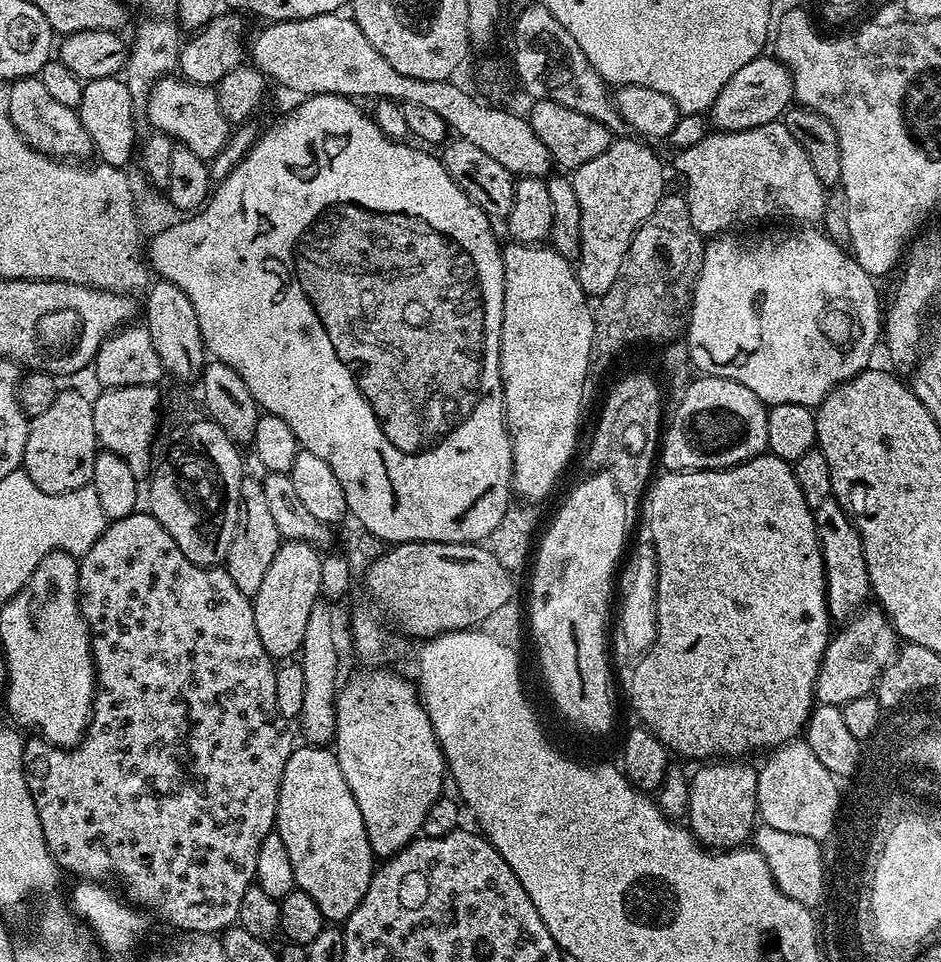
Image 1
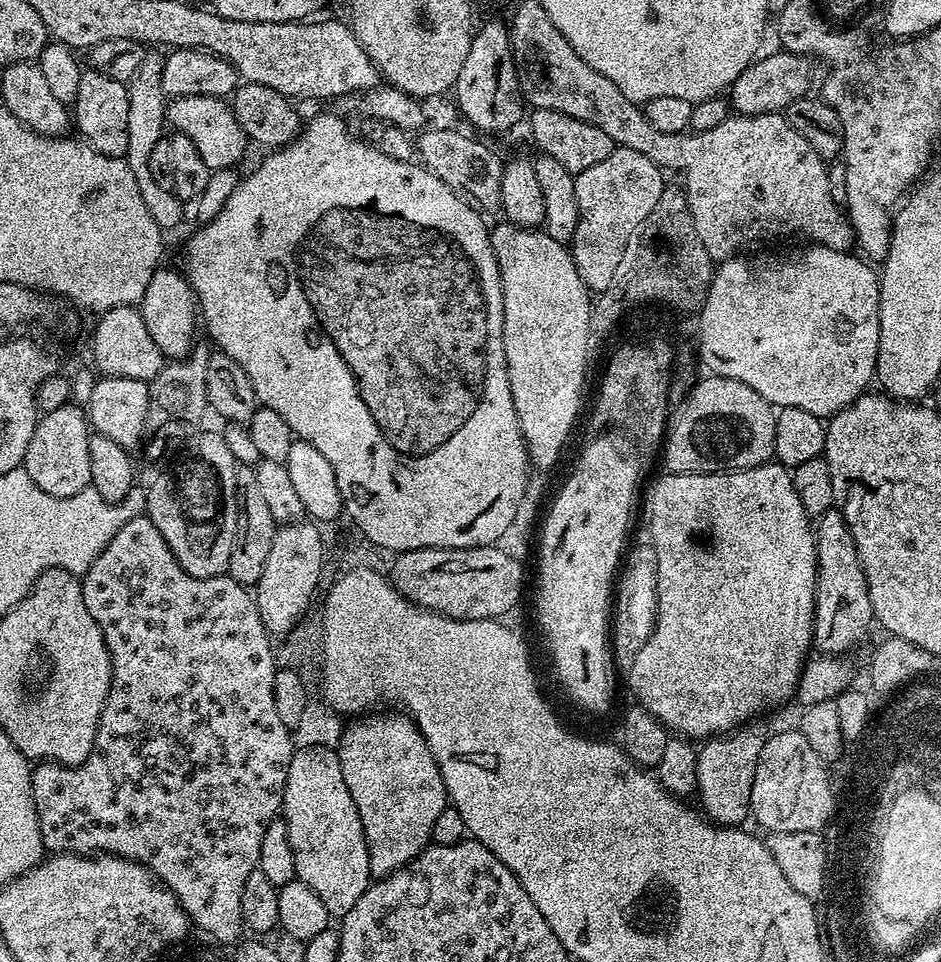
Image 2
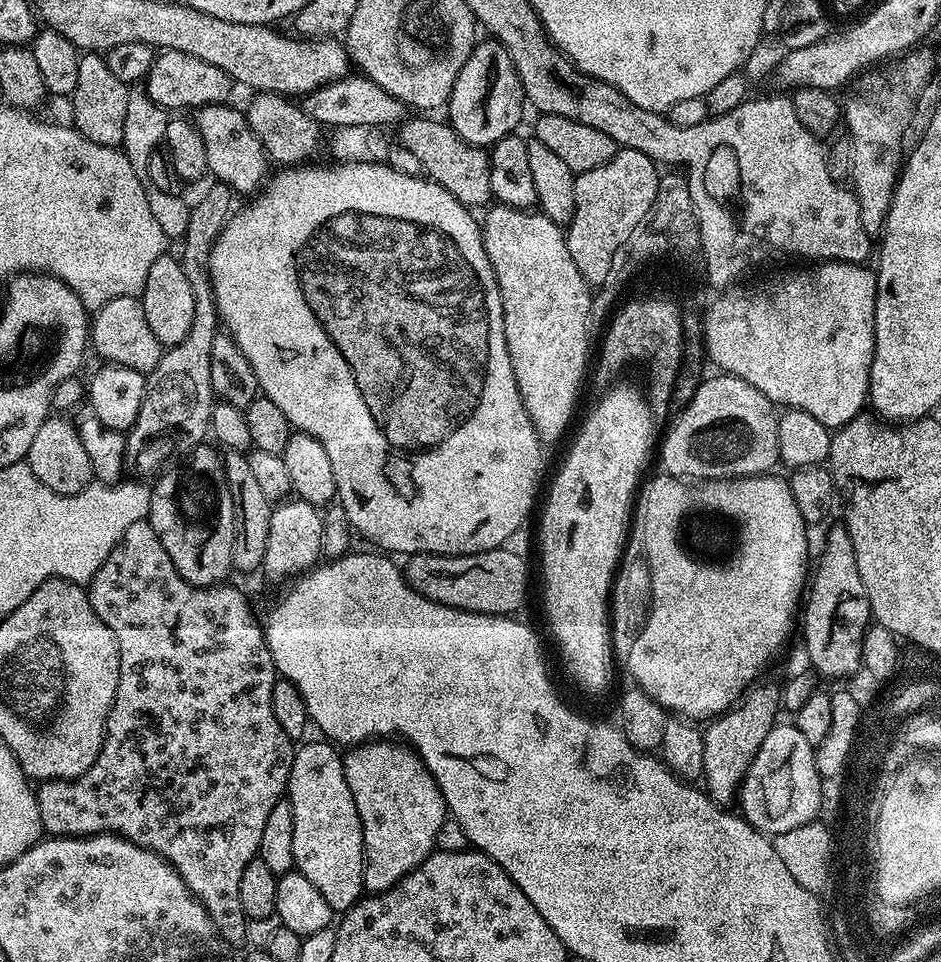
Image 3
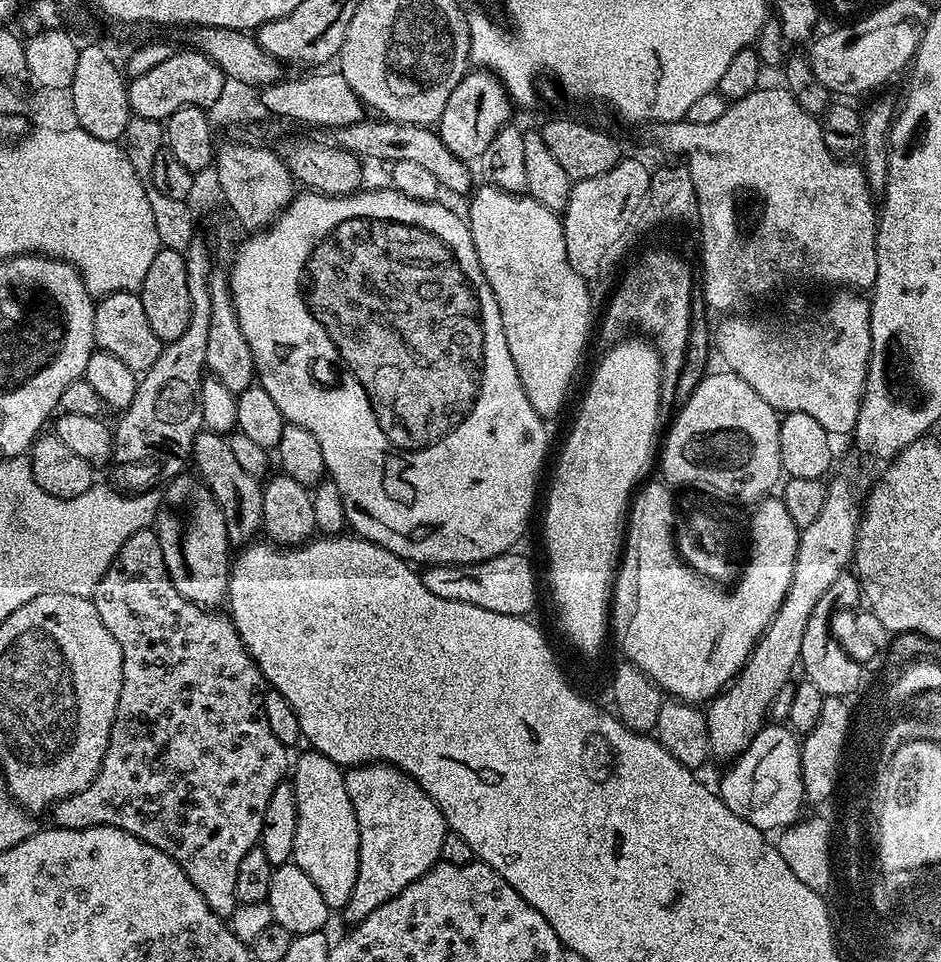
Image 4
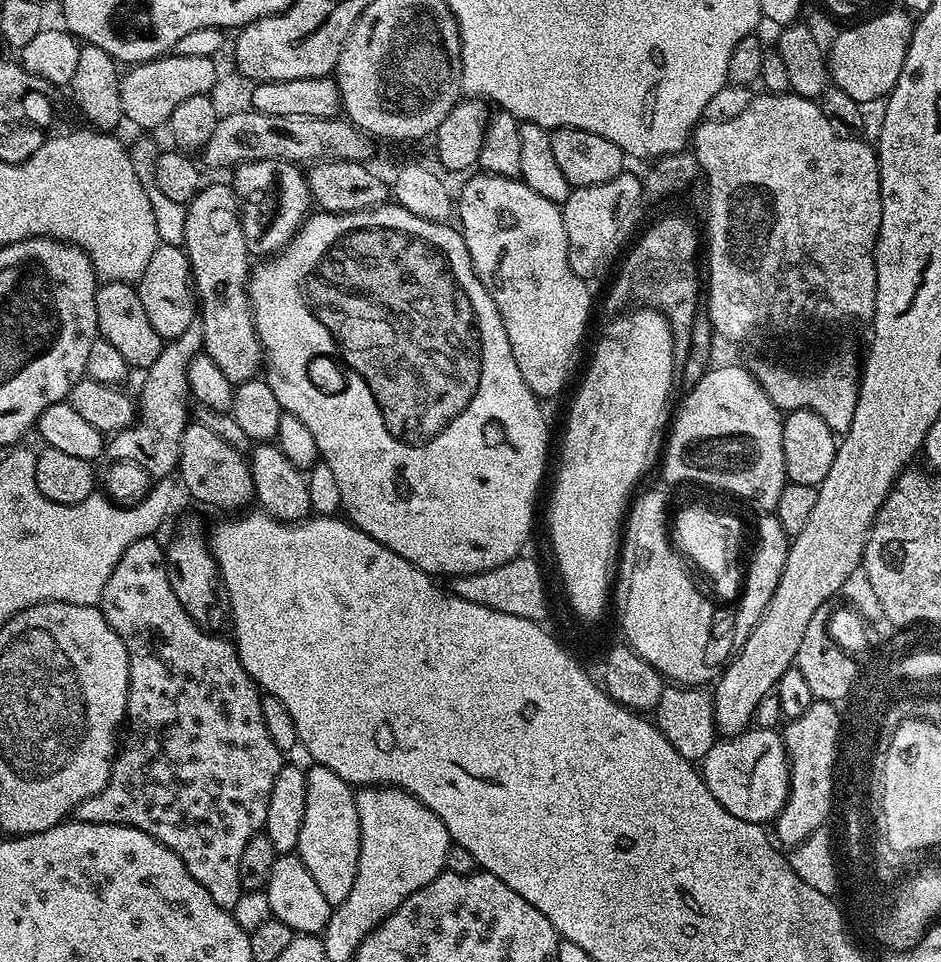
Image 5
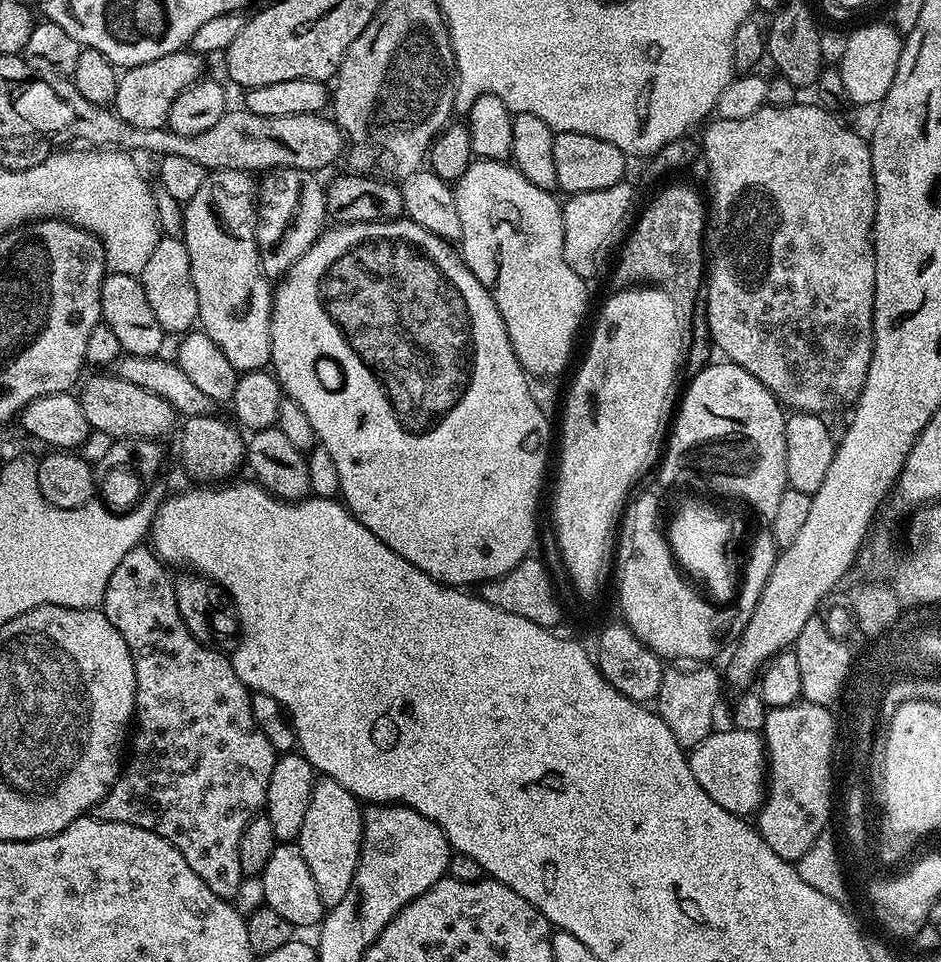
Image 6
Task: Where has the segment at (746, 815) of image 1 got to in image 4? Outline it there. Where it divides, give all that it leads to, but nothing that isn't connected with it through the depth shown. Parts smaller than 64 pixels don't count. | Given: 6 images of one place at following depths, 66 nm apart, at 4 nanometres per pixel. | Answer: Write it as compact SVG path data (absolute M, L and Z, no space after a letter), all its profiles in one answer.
M834 476L828 484L822 514L818 514L818 519L801 531L794 578L786 590L782 606L776 611L768 629L761 634L759 642L752 647L743 670L719 696L713 696L707 705L710 753L715 759L717 756L720 760L732 762L764 728L769 719L772 700L777 697L778 690L793 679L792 671L797 671L802 654L802 634L806 634L806 622L810 622L810 614L814 614L818 598L830 590L831 584L838 577L845 575L847 568L844 567L853 563L856 532L860 529L862 492L856 489L854 481L847 480L844 476Z

